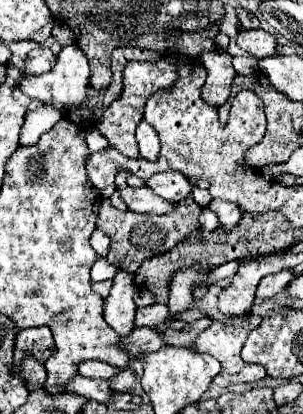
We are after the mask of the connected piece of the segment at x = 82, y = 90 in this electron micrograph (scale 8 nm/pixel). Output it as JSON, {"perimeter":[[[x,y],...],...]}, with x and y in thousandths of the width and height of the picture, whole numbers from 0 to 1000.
{"perimeter":[[[211,111],[191,130],[185,159],[132,184],[86,184],[66,198],[66,213],[79,227],[92,227],[112,242],[132,242],[145,251],[172,251],[191,266],[205,266],[205,256],[264,256],[284,242],[284,217],[297,203],[297,164],[290,164],[290,145],[271,130],[271,121],[257,111]]]}

